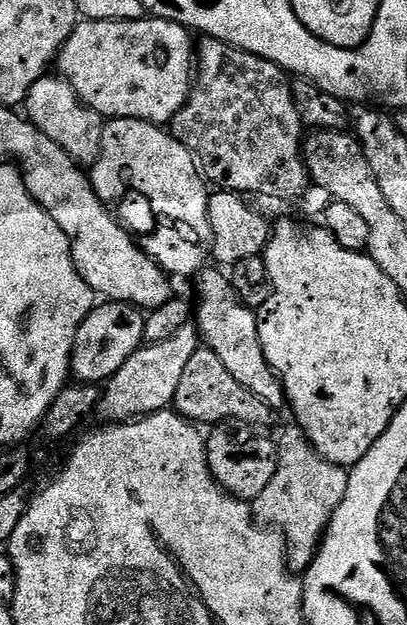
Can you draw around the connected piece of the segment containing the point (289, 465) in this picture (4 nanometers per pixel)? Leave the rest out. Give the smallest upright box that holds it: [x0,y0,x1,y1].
[251,423,349,575]

